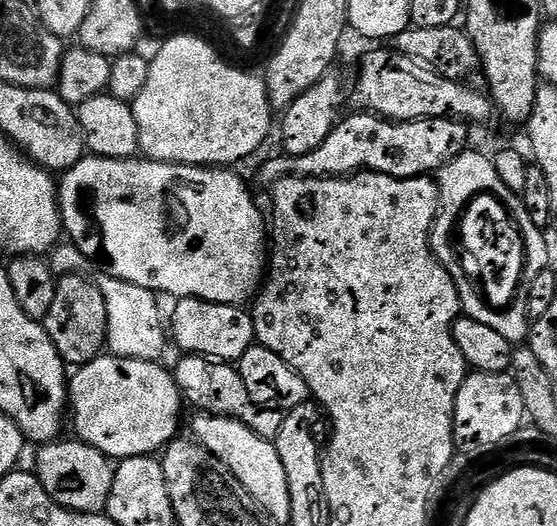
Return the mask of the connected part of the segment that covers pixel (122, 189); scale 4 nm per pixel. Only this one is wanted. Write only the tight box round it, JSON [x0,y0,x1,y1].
[58,155,266,305]

